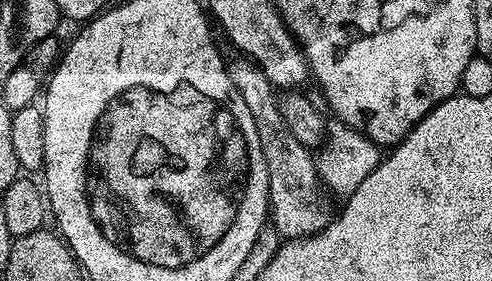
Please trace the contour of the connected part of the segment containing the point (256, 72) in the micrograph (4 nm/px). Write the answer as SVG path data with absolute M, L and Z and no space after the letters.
M234 57L234 60L231 58L228 70L232 85L236 85L240 97L244 97L244 105L248 105L248 113L252 113L256 121L256 137L260 137L260 149L264 153L264 165L268 169L269 222L278 230L283 240L307 239L309 235L324 230L332 218L331 196L318 178L318 166L311 148L296 141L284 123L276 89L264 77L262 70L245 57Z

